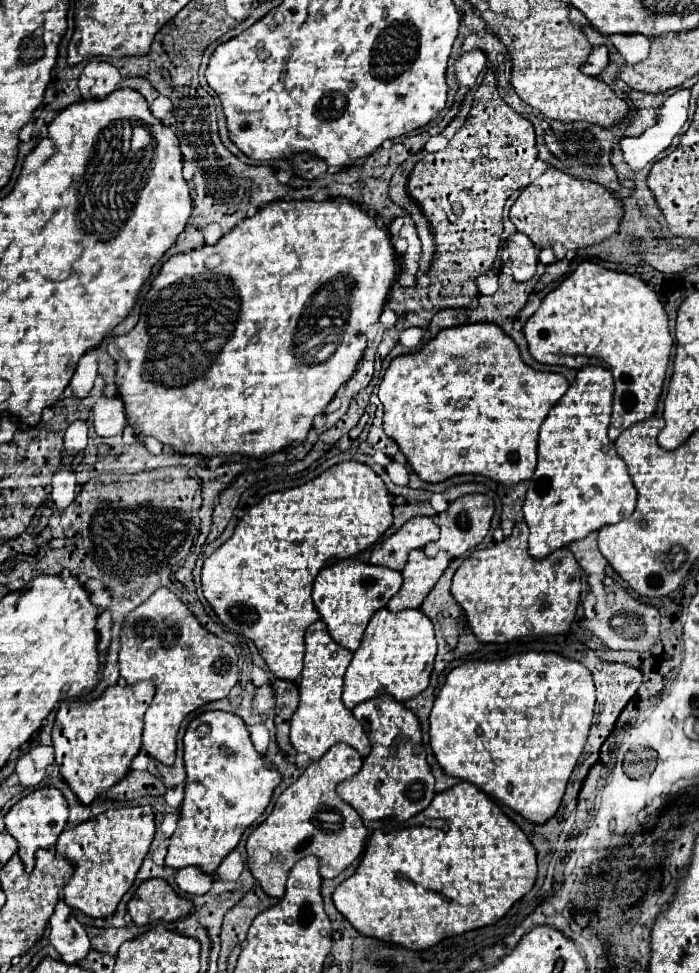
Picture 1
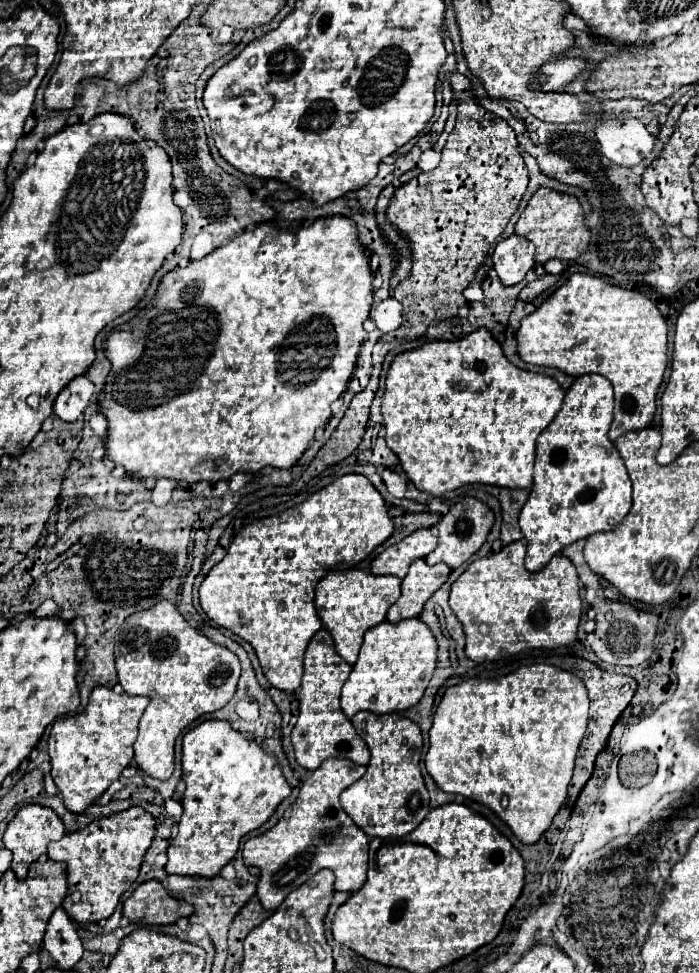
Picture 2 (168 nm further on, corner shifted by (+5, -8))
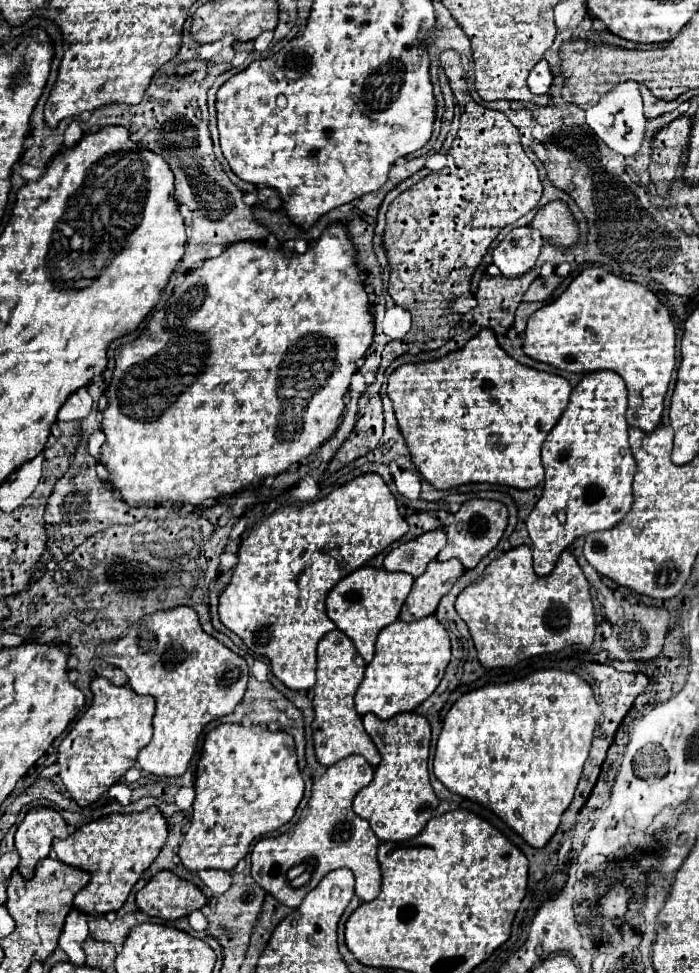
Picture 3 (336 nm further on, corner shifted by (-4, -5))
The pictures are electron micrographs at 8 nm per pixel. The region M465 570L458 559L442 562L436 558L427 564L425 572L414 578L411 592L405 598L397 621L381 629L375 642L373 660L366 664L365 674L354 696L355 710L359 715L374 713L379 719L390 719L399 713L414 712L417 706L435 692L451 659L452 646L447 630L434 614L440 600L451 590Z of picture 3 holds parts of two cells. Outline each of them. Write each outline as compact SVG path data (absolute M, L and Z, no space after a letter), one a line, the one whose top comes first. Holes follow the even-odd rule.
M458 559L430 561L419 577L414 578L411 592L405 598L399 619L413 621L434 615L440 600L451 590L465 568Z
M428 615L410 622L398 618L379 632L373 660L366 664L365 674L355 692L355 710L361 716L374 713L379 719L390 719L399 713L414 712L415 708L426 701L437 689L451 656L450 637L435 615Z

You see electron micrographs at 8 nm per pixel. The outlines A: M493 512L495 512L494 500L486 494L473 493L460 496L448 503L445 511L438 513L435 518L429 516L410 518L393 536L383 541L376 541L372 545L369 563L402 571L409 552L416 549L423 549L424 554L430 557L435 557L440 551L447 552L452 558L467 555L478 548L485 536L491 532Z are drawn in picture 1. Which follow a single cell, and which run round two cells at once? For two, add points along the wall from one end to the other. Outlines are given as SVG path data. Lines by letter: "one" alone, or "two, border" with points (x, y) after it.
A: two, border (435, 518), (439, 528), (439, 536), (437, 539), (429, 541), (423, 548)

